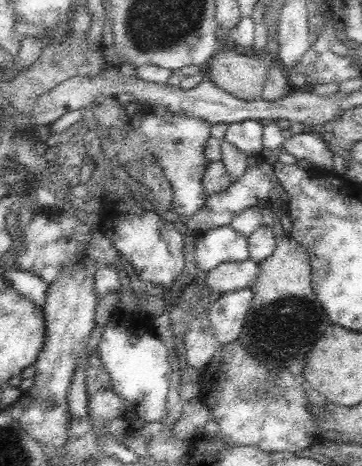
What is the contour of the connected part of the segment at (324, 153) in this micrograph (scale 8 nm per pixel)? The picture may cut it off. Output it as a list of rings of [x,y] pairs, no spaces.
[[[313,129],[292,135],[282,143],[282,148],[294,154],[297,159],[308,159],[315,169],[326,168],[327,165],[330,169],[333,167],[334,154],[330,152],[329,145]]]

